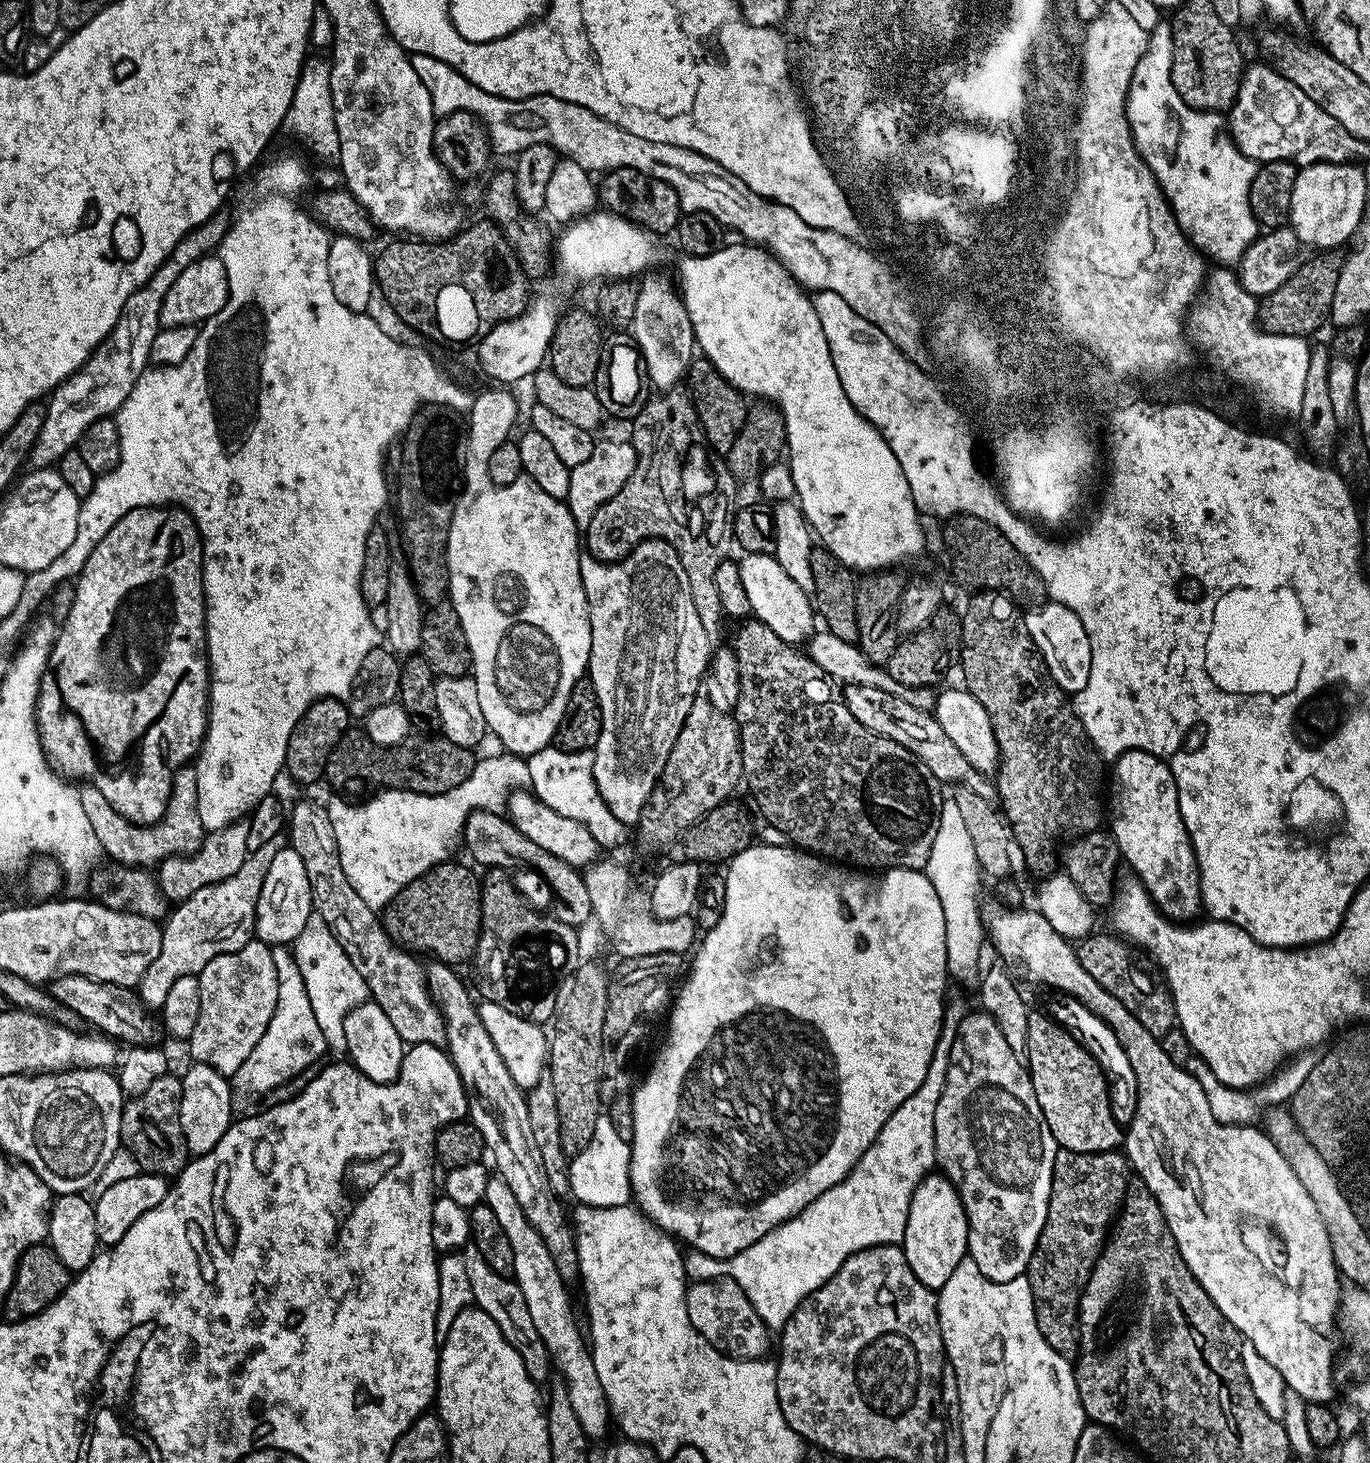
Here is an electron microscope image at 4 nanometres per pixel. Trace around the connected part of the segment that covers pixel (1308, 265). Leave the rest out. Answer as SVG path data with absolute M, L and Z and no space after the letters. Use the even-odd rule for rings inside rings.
M1324 250L1313 256L1316 257L1301 264L1293 276L1278 286L1278 290L1259 301L1258 323L1265 332L1308 338L1311 332L1329 323L1334 289L1338 287L1338 274L1344 265L1344 256L1336 250Z

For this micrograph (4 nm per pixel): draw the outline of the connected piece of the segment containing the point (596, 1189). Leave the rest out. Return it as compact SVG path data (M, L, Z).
M602 1114L594 1128L594 1135L590 1140L589 1146L573 1157L569 1167L568 1177L570 1178L572 1198L576 1198L576 1202L581 1205L590 1205L592 1208L605 1208L606 1206L620 1206L631 1201L631 1184L629 1182L629 1174L627 1166L631 1160L631 1143L624 1140L615 1133L614 1124L610 1122L606 1114Z

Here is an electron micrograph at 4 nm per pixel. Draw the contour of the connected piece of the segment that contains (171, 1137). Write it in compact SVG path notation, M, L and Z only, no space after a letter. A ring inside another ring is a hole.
M169 1074L162 1078L154 1078L154 1082L150 1082L150 1086L142 1090L142 1094L131 1097L125 1103L120 1123L120 1142L136 1159L141 1172L174 1178L188 1165L190 1153L180 1125L181 1098L181 1077Z

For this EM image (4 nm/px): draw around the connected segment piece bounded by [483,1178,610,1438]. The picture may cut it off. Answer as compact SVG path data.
M499 1178L489 1179L483 1203L494 1210L502 1230L506 1230L506 1238L510 1238L510 1246L514 1246L514 1279L526 1298L530 1308L531 1319L535 1329L546 1346L548 1356L554 1361L554 1368L561 1372L562 1383L568 1388L570 1406L574 1406L574 1414L578 1422L582 1422L582 1430L590 1438L604 1436L610 1428L608 1411L609 1393L602 1390L602 1382L598 1382L598 1374L594 1370L594 1358L585 1333L576 1325L572 1317L572 1300L568 1297L566 1278L554 1266L554 1258L550 1258L550 1250L546 1250L546 1242L538 1238L538 1230L530 1226L526 1214L522 1214L522 1206L518 1206L518 1198L510 1191L510 1186Z

